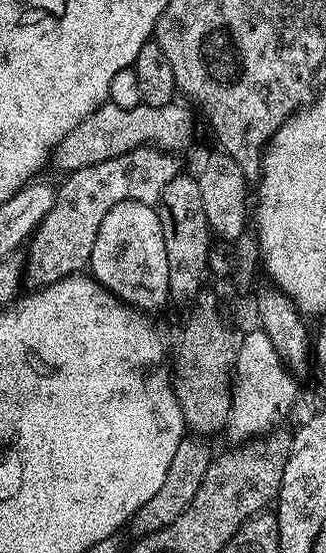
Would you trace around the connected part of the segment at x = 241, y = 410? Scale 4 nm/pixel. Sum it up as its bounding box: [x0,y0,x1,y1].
[225,332,299,444]

